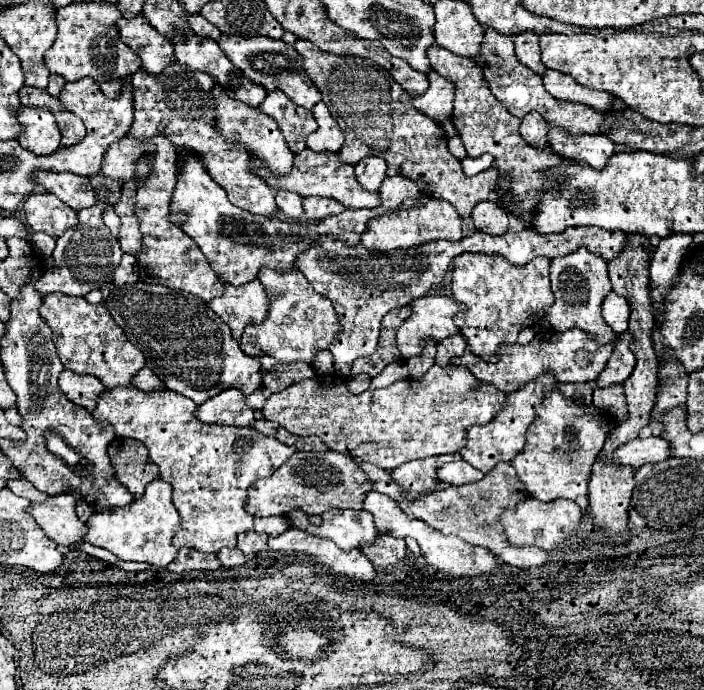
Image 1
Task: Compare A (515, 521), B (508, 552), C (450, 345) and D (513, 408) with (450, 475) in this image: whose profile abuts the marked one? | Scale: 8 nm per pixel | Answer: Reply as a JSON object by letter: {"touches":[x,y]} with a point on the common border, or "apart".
{"A":"apart","B":{"touches":[464,483]},"C":"apart","D":{"touches":[471,464]}}

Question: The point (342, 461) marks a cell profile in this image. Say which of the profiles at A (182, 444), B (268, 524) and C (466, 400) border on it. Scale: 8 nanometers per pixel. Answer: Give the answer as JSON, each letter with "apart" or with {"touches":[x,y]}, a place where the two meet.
{"A":{"touches":[263,477]},"B":{"touches":[269,516]},"C":{"touches":[341,453]}}

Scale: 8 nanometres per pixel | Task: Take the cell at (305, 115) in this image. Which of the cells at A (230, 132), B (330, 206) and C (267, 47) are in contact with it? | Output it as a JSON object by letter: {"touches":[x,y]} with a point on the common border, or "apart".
{"A":{"touches":[279,129]},"B":"apart","C":{"touches":[289,98]}}

